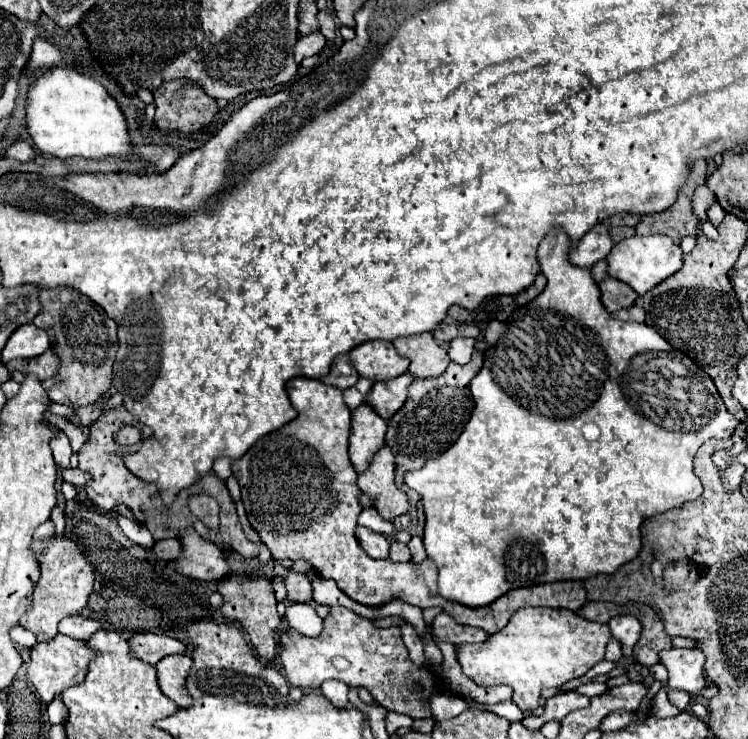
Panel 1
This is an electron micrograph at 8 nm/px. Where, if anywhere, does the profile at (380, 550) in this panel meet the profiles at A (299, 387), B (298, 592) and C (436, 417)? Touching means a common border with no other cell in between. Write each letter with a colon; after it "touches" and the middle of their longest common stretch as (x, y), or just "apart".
A: touches (364, 550)
B: apart
C: apart

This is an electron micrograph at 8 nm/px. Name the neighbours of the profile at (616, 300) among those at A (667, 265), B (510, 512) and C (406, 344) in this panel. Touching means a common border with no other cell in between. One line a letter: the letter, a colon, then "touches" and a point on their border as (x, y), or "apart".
A: touches (624, 283)
B: touches (602, 300)
C: apart

